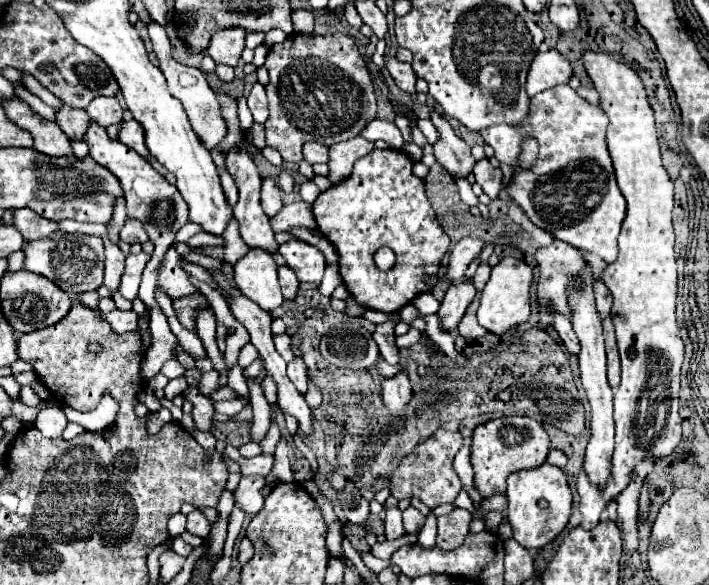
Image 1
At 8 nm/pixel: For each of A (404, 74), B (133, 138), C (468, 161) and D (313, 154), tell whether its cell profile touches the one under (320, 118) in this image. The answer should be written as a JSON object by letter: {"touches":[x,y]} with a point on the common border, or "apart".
{"A":"apart","B":"apart","C":"apart","D":{"touches":[312,141]}}

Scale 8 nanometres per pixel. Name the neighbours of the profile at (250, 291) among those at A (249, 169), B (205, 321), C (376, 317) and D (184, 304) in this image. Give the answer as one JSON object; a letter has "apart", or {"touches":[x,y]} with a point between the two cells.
{"A":{"touches":[262,249]},"B":"apart","C":"apart","D":"apart"}

